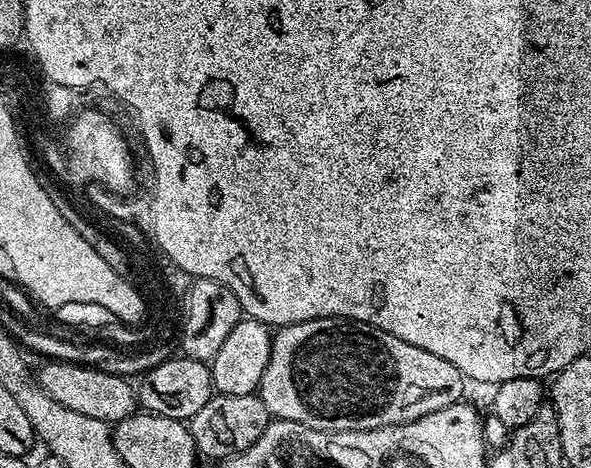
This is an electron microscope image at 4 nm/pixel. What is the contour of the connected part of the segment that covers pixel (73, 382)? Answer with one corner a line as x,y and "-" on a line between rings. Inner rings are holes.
49,360
44,365
41,371
36,371
36,385
42,386
45,394
51,396
51,400
63,404
63,408
71,408
71,412
79,412
82,416
92,416
94,420
103,420
110,424
116,424
138,413
137,391
126,379
111,372
76,366
73,362

